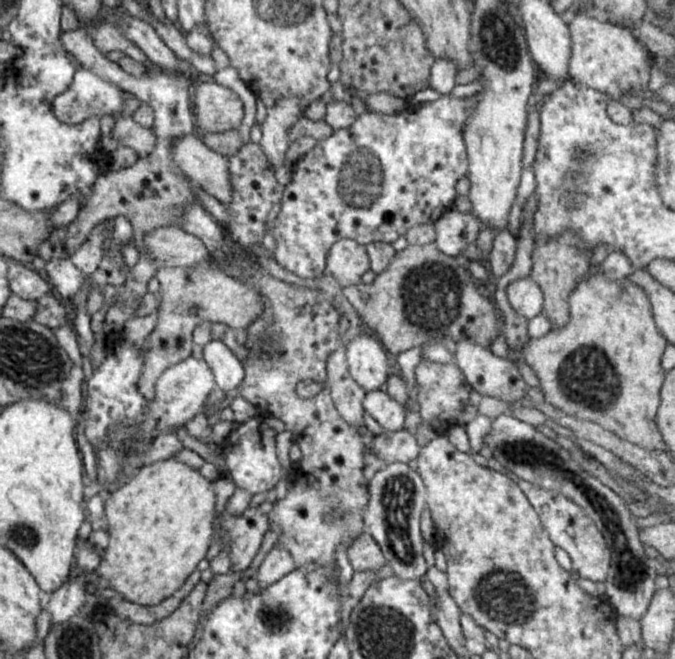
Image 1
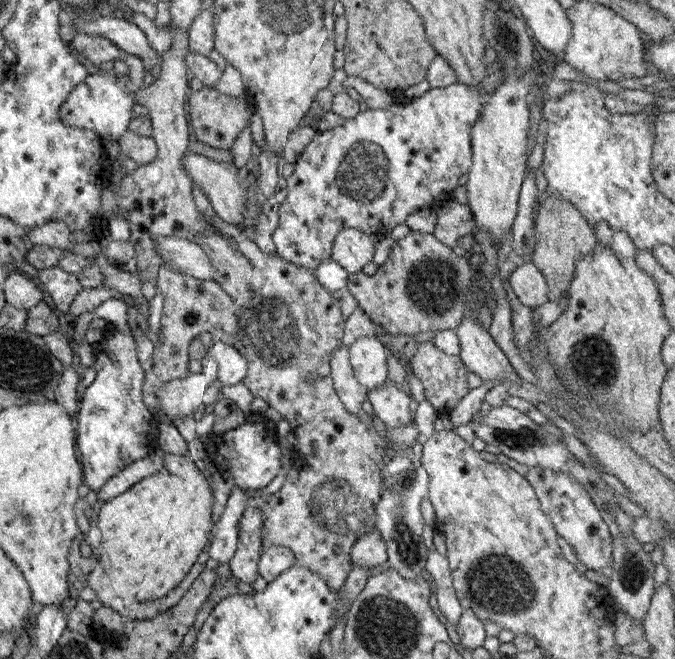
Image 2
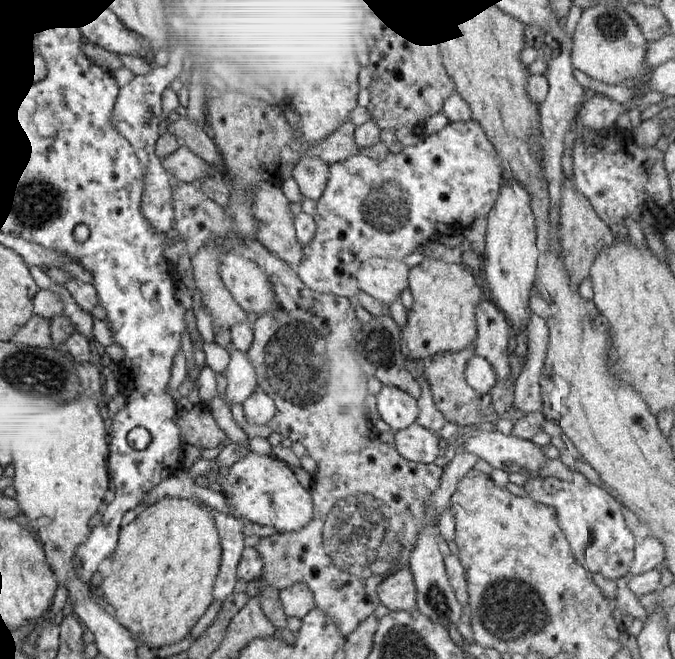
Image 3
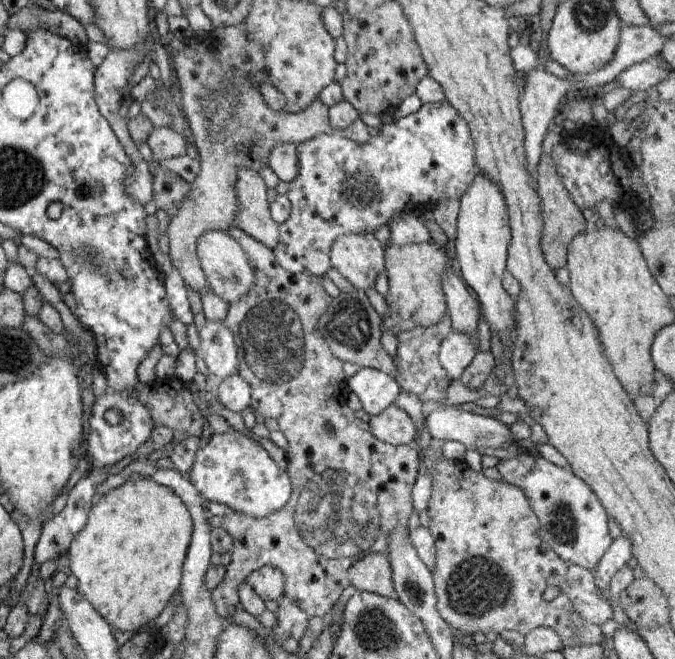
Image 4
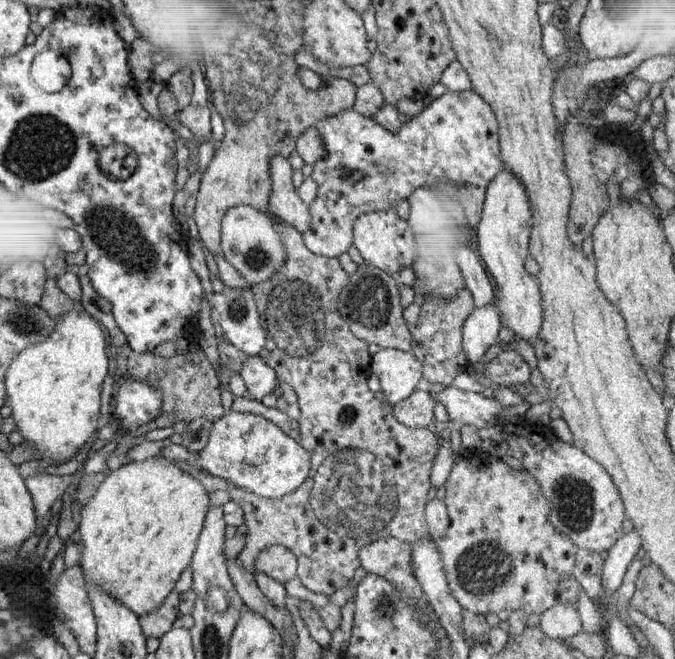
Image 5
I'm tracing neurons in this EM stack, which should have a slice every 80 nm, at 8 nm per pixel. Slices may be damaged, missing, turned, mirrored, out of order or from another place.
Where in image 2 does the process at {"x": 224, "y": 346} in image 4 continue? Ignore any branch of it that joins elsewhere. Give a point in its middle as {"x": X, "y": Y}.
{"x": 179, "y": 399}

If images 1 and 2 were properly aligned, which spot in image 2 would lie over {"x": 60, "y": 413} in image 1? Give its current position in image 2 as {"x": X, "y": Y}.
{"x": 57, "y": 422}

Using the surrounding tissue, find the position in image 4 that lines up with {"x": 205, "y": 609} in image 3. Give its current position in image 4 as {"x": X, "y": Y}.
{"x": 177, "y": 587}

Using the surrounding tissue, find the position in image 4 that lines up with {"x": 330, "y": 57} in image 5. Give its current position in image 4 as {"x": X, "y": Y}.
{"x": 302, "y": 78}

